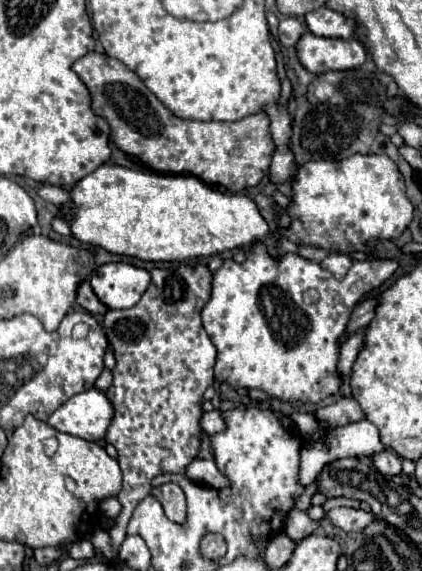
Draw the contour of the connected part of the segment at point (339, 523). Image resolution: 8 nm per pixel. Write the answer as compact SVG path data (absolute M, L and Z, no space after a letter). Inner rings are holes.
M333 508L329 512L329 518L337 528L345 532L359 532L375 520L375 516L369 510L361 508Z

